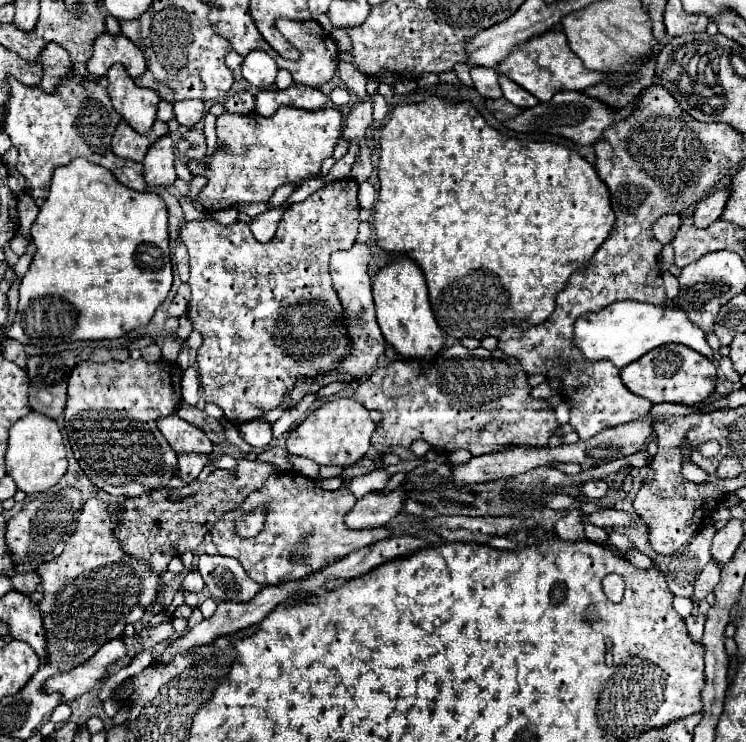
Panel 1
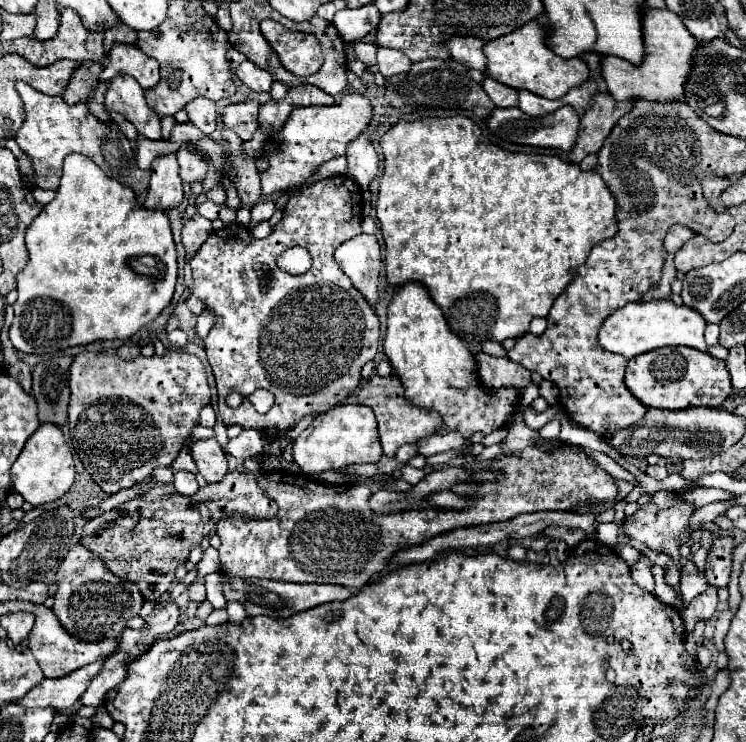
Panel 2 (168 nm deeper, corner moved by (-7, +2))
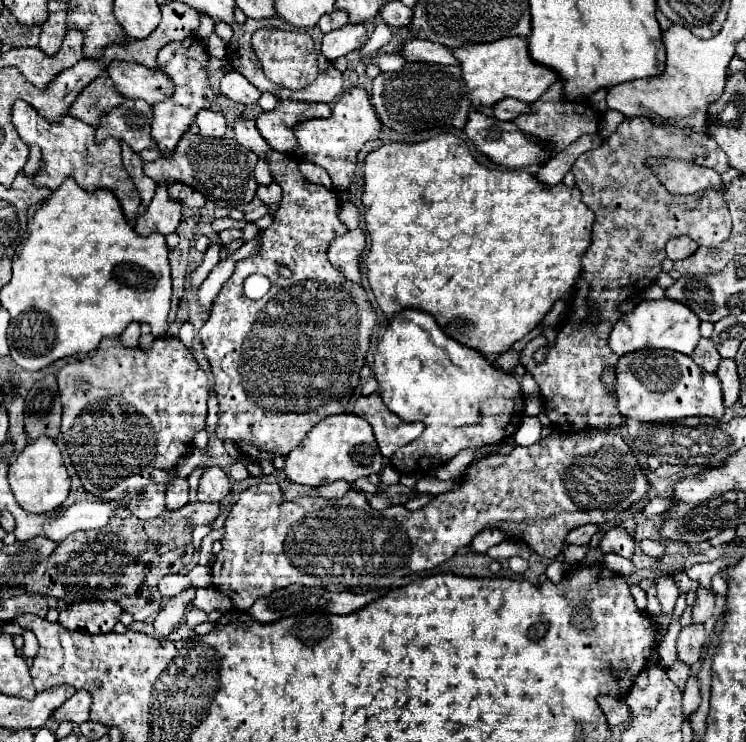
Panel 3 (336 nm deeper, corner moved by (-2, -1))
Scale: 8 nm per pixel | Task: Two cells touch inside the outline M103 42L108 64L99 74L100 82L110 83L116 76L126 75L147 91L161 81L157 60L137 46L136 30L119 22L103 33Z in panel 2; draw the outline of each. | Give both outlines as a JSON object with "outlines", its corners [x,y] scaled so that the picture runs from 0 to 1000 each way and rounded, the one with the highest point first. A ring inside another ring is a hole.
{"outlines":[[[[160,30],[157,31],[157,35],[147,38],[138,44],[138,57],[141,74],[145,74],[145,70],[149,69],[149,65],[154,58],[173,58],[176,61],[184,61],[184,42],[178,40],[178,38],[173,38],[169,32]]],[[[154,58],[142,80],[145,86],[133,100],[134,111],[147,112],[155,102],[169,101],[197,123],[216,109],[210,81],[194,73],[184,61]]]]}

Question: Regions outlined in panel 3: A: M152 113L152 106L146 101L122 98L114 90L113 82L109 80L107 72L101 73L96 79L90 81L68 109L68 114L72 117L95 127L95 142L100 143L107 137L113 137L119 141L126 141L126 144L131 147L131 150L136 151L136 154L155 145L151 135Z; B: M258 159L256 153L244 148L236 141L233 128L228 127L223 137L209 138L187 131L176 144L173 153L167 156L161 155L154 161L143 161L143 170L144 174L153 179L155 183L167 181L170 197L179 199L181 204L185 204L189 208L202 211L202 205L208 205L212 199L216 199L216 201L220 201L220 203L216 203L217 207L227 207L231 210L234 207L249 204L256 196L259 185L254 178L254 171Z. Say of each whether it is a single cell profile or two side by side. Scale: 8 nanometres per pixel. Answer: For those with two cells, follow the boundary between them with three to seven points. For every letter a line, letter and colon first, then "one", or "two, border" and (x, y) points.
A: two, border (125, 100), (110, 108), (98, 120), (96, 127)
B: two, border (168, 184), (172, 180), (182, 180), (199, 190), (209, 201)

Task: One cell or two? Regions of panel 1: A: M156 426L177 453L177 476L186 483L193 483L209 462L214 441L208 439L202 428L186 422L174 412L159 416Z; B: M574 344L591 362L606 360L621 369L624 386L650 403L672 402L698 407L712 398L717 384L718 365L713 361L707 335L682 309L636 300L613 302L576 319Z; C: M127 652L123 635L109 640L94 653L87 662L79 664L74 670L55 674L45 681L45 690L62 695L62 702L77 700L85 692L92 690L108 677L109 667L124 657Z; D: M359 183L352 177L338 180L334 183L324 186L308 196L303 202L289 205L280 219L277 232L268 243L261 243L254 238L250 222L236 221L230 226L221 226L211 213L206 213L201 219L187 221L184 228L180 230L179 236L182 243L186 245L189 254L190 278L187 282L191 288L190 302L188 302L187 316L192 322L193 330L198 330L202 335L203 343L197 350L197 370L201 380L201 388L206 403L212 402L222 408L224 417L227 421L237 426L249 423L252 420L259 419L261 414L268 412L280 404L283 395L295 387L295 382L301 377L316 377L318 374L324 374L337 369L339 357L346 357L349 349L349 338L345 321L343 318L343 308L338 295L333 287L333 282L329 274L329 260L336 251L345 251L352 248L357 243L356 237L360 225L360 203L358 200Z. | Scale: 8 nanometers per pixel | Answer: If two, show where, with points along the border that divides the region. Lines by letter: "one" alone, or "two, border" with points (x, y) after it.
A: two, border (177, 454), (193, 451), (209, 456)
B: two, border (712, 359), (691, 347), (677, 342), (670, 342), (654, 347), (640, 358), (620, 368)
C: one
D: one

